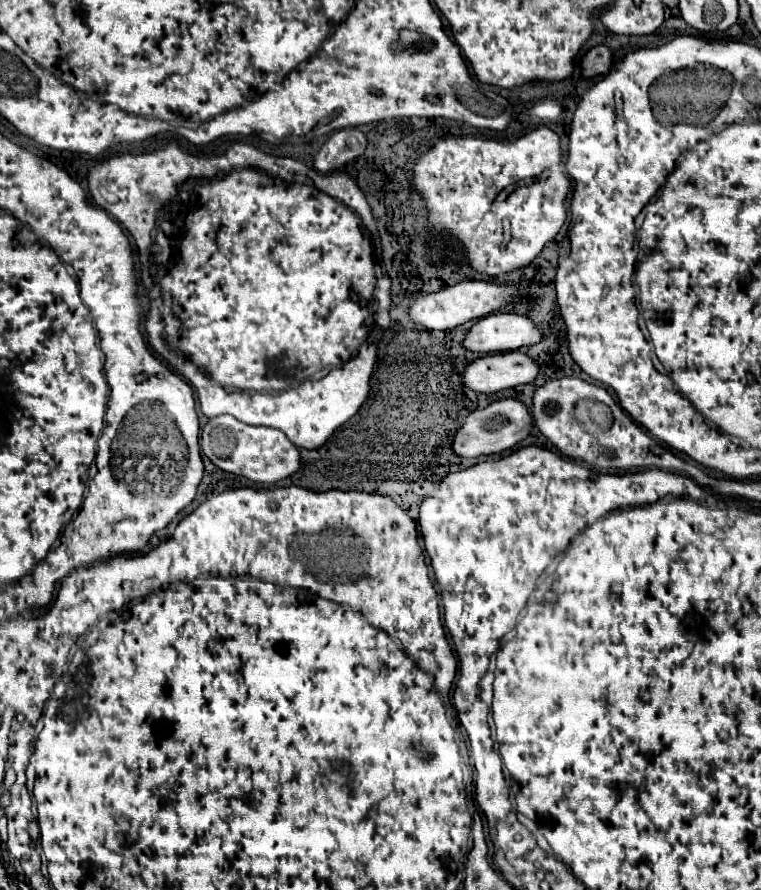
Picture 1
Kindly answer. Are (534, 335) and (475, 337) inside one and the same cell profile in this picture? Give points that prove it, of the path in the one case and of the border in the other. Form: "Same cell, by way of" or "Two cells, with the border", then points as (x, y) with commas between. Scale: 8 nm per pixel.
Same cell, by way of (491, 335)

